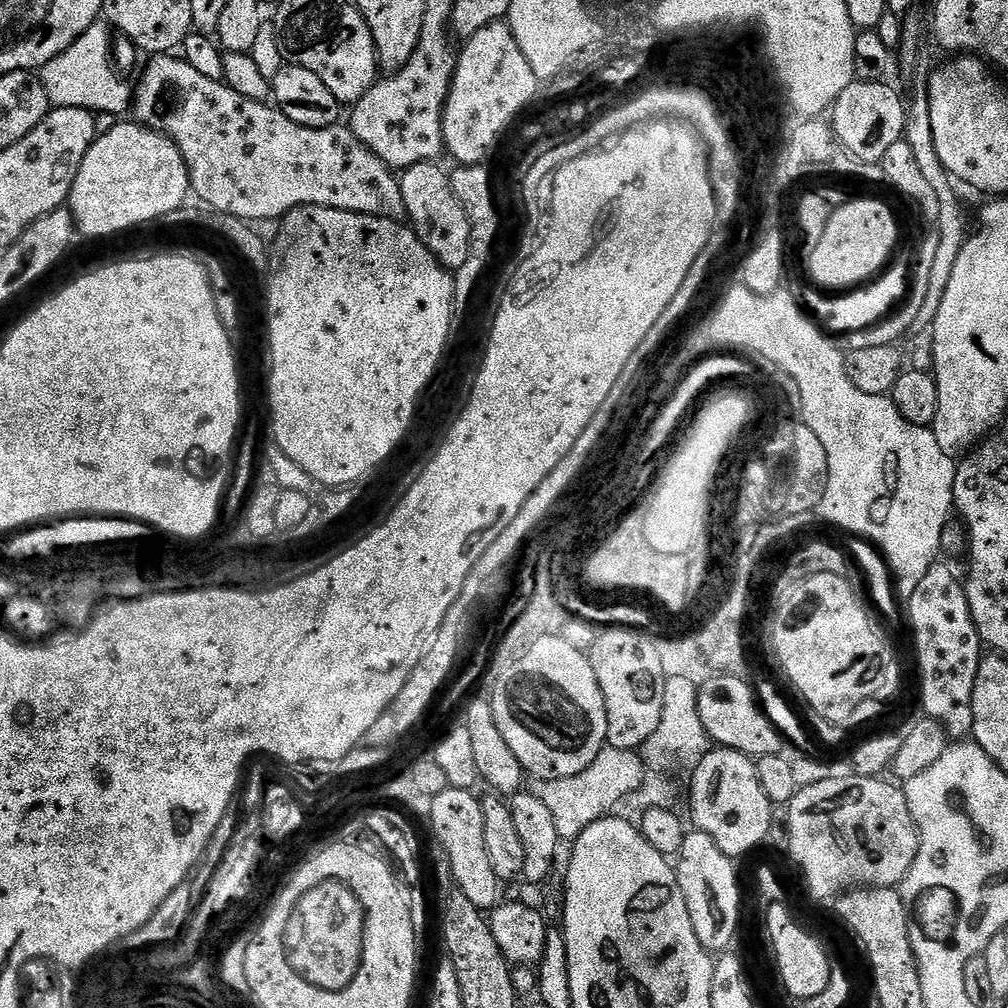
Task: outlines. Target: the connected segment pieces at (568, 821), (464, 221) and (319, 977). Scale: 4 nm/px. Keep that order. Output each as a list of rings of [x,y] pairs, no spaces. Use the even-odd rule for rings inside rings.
[[[605,746],[598,758],[594,758],[590,766],[586,766],[586,770],[570,778],[533,779],[530,790],[550,809],[561,841],[575,842],[582,830],[586,830],[586,826],[615,813],[616,807],[623,805],[632,792],[643,786],[645,779],[646,769],[639,751],[614,750]]]
[[[439,163],[415,164],[403,169],[399,177],[402,202],[406,206],[408,215],[407,223],[410,225],[416,237],[437,256],[440,263],[452,270],[459,270],[466,266],[472,249],[472,231],[470,230],[470,218],[458,202],[458,198],[452,189],[449,173],[440,169]]]
[[[340,880],[314,886],[294,906],[286,922],[284,954],[290,966],[306,982],[327,992],[337,992],[354,978],[364,953],[364,907]]]

